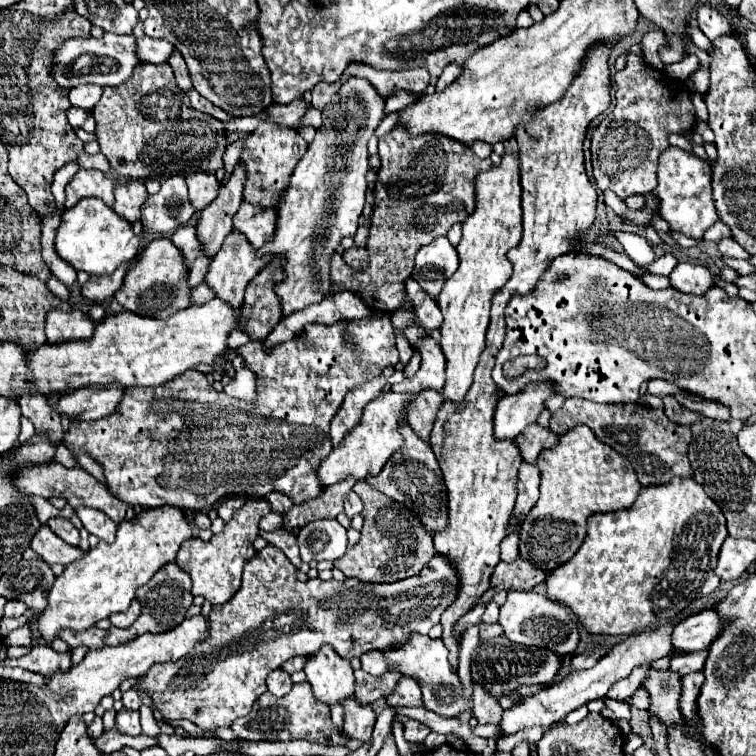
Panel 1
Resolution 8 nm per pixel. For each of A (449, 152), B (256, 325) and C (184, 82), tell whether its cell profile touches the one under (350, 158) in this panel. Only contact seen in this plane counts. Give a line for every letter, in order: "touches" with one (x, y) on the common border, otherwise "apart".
A: touches (330, 269)
B: touches (275, 282)
C: apart

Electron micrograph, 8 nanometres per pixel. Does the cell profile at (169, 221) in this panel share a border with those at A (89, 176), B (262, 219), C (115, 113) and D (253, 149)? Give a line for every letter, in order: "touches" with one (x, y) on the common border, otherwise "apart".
A: apart
B: apart
C: touches (173, 174)
D: apart

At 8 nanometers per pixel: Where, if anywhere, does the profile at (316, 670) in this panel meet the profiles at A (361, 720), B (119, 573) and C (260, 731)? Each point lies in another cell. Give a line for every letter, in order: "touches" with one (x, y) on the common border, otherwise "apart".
A: touches (346, 697)
B: apart
C: touches (314, 695)

